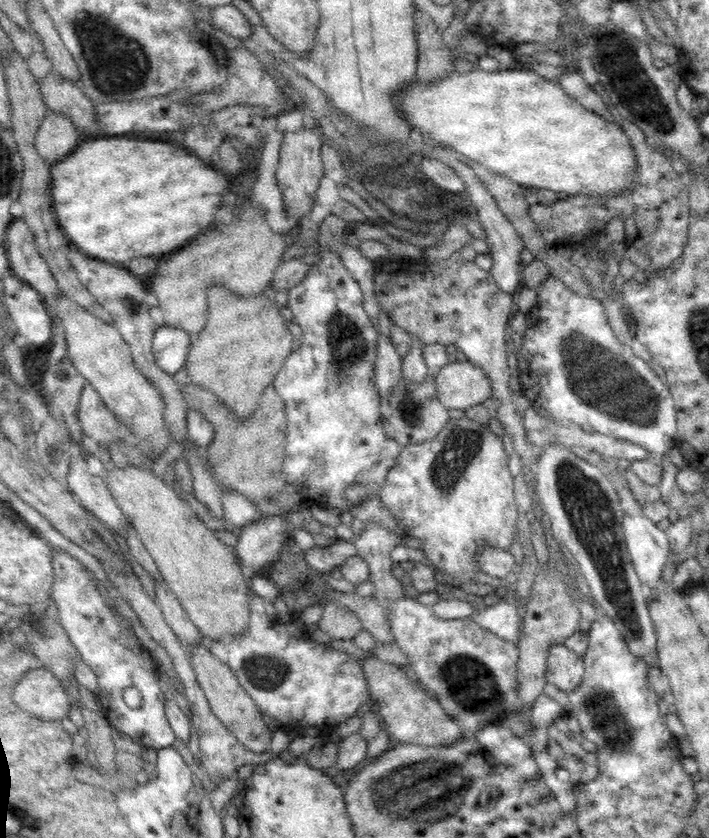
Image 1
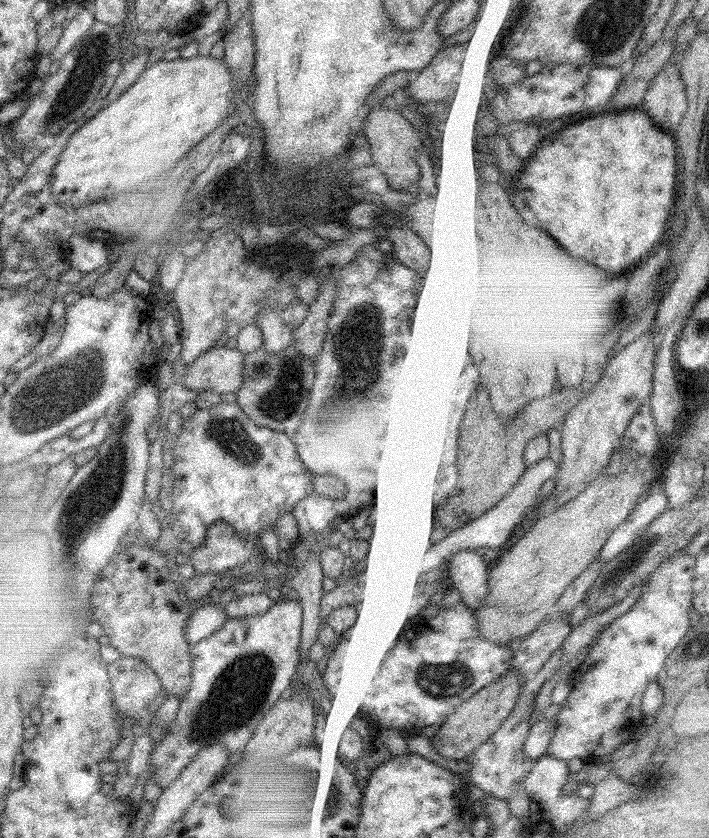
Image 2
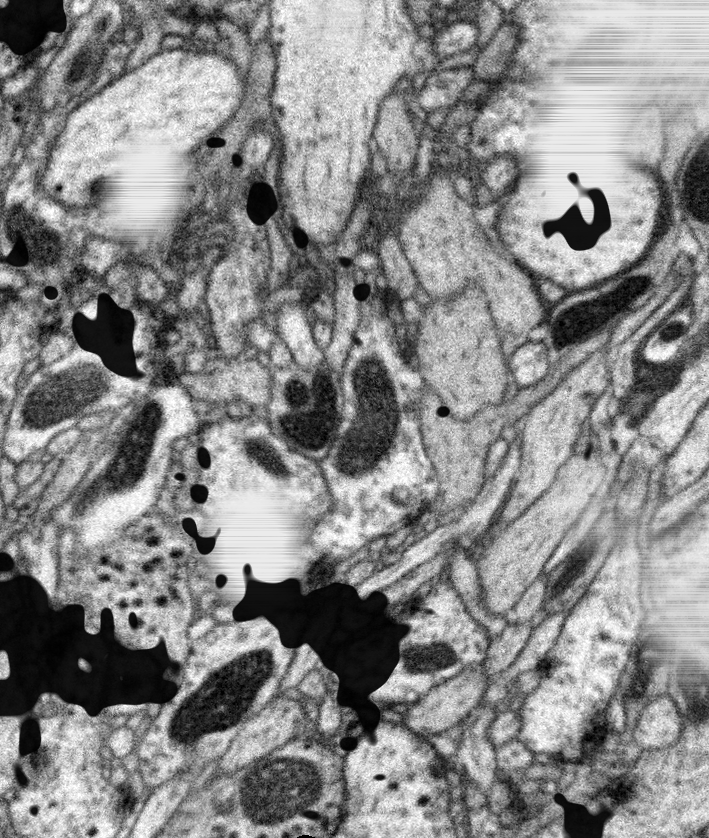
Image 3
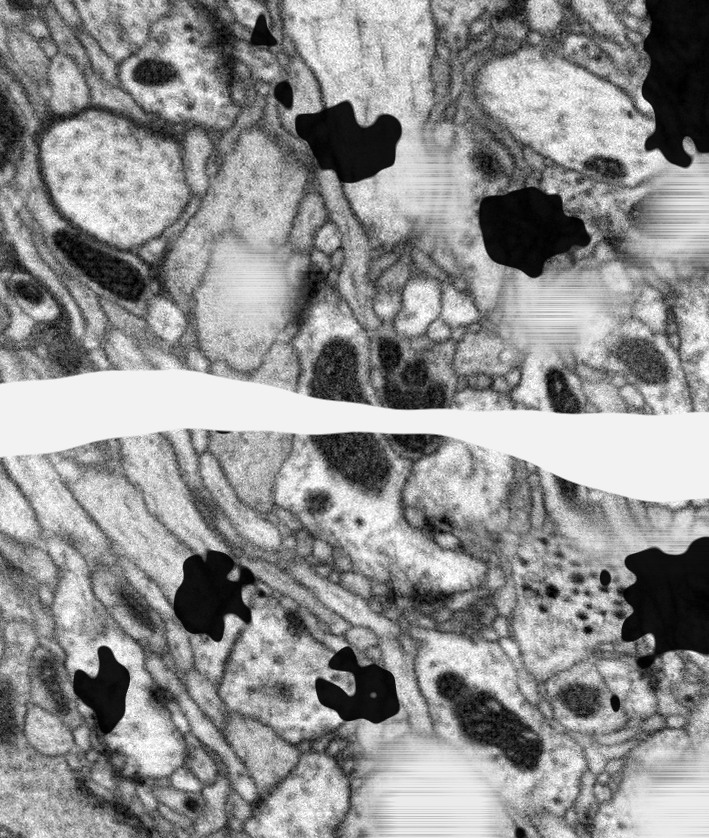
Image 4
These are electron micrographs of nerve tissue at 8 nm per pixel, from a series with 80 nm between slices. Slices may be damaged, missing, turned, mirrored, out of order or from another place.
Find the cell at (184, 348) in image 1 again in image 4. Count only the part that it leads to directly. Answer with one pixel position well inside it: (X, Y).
(169, 322)

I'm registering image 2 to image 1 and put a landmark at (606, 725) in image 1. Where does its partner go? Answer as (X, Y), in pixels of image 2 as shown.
(97, 740)

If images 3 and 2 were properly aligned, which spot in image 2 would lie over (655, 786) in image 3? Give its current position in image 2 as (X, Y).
(683, 774)

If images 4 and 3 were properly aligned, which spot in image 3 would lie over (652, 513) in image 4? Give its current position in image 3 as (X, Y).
(35, 469)

